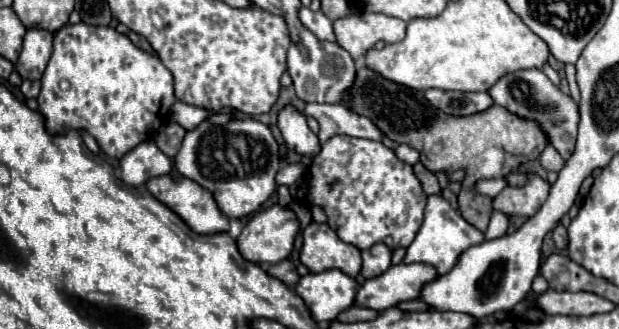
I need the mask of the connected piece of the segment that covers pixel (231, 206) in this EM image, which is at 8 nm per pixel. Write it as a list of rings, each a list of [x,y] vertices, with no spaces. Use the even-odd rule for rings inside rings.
[[[204,119],[198,127],[186,131],[182,147],[174,157],[174,165],[184,177],[212,191],[216,203],[228,217],[240,219],[258,211],[274,193],[274,175],[280,169],[280,153],[270,129],[256,119],[236,119],[226,125],[214,125]]]

